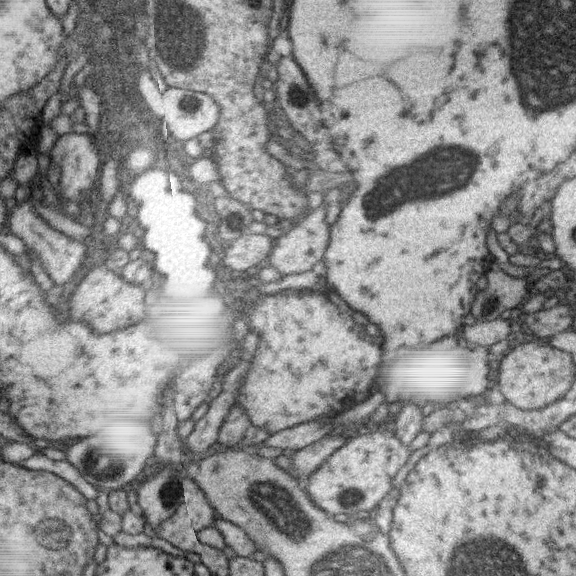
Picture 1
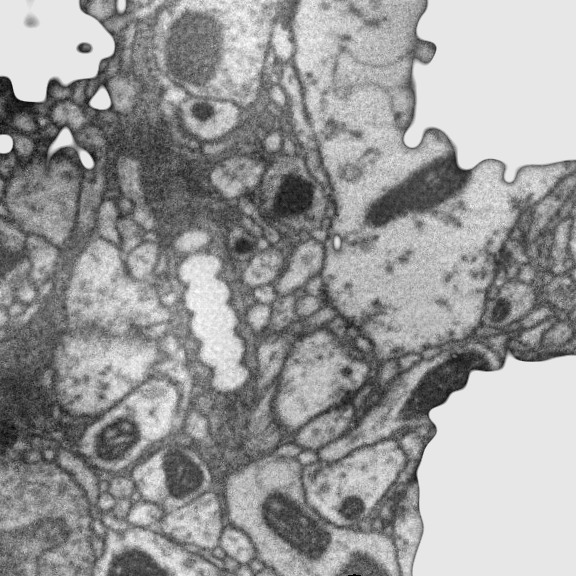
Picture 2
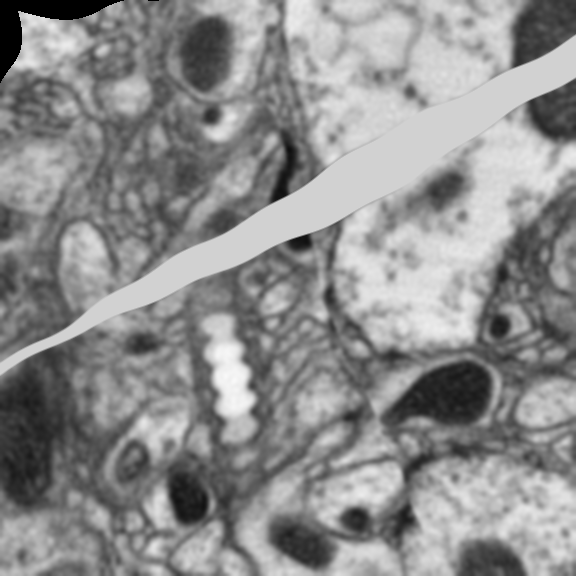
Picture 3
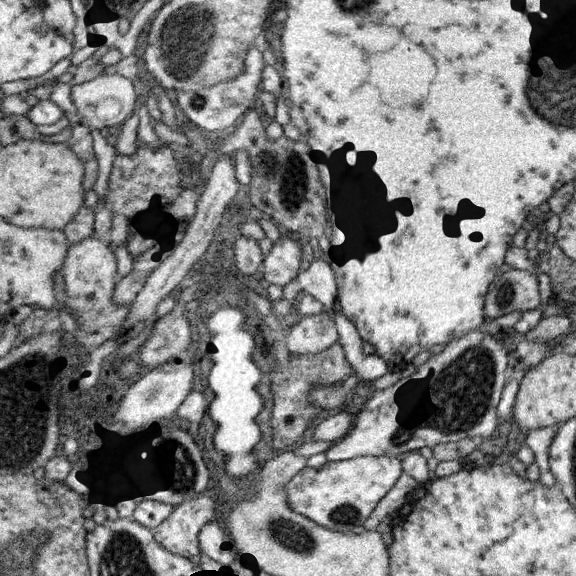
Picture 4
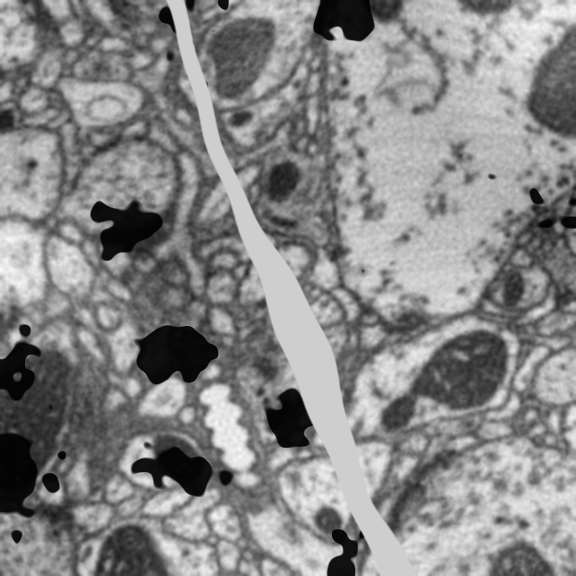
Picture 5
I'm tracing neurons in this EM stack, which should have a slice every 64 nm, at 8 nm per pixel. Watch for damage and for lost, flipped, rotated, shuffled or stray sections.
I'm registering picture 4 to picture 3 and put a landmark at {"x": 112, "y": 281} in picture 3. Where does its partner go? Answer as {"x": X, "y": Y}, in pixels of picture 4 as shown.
{"x": 116, "y": 293}

